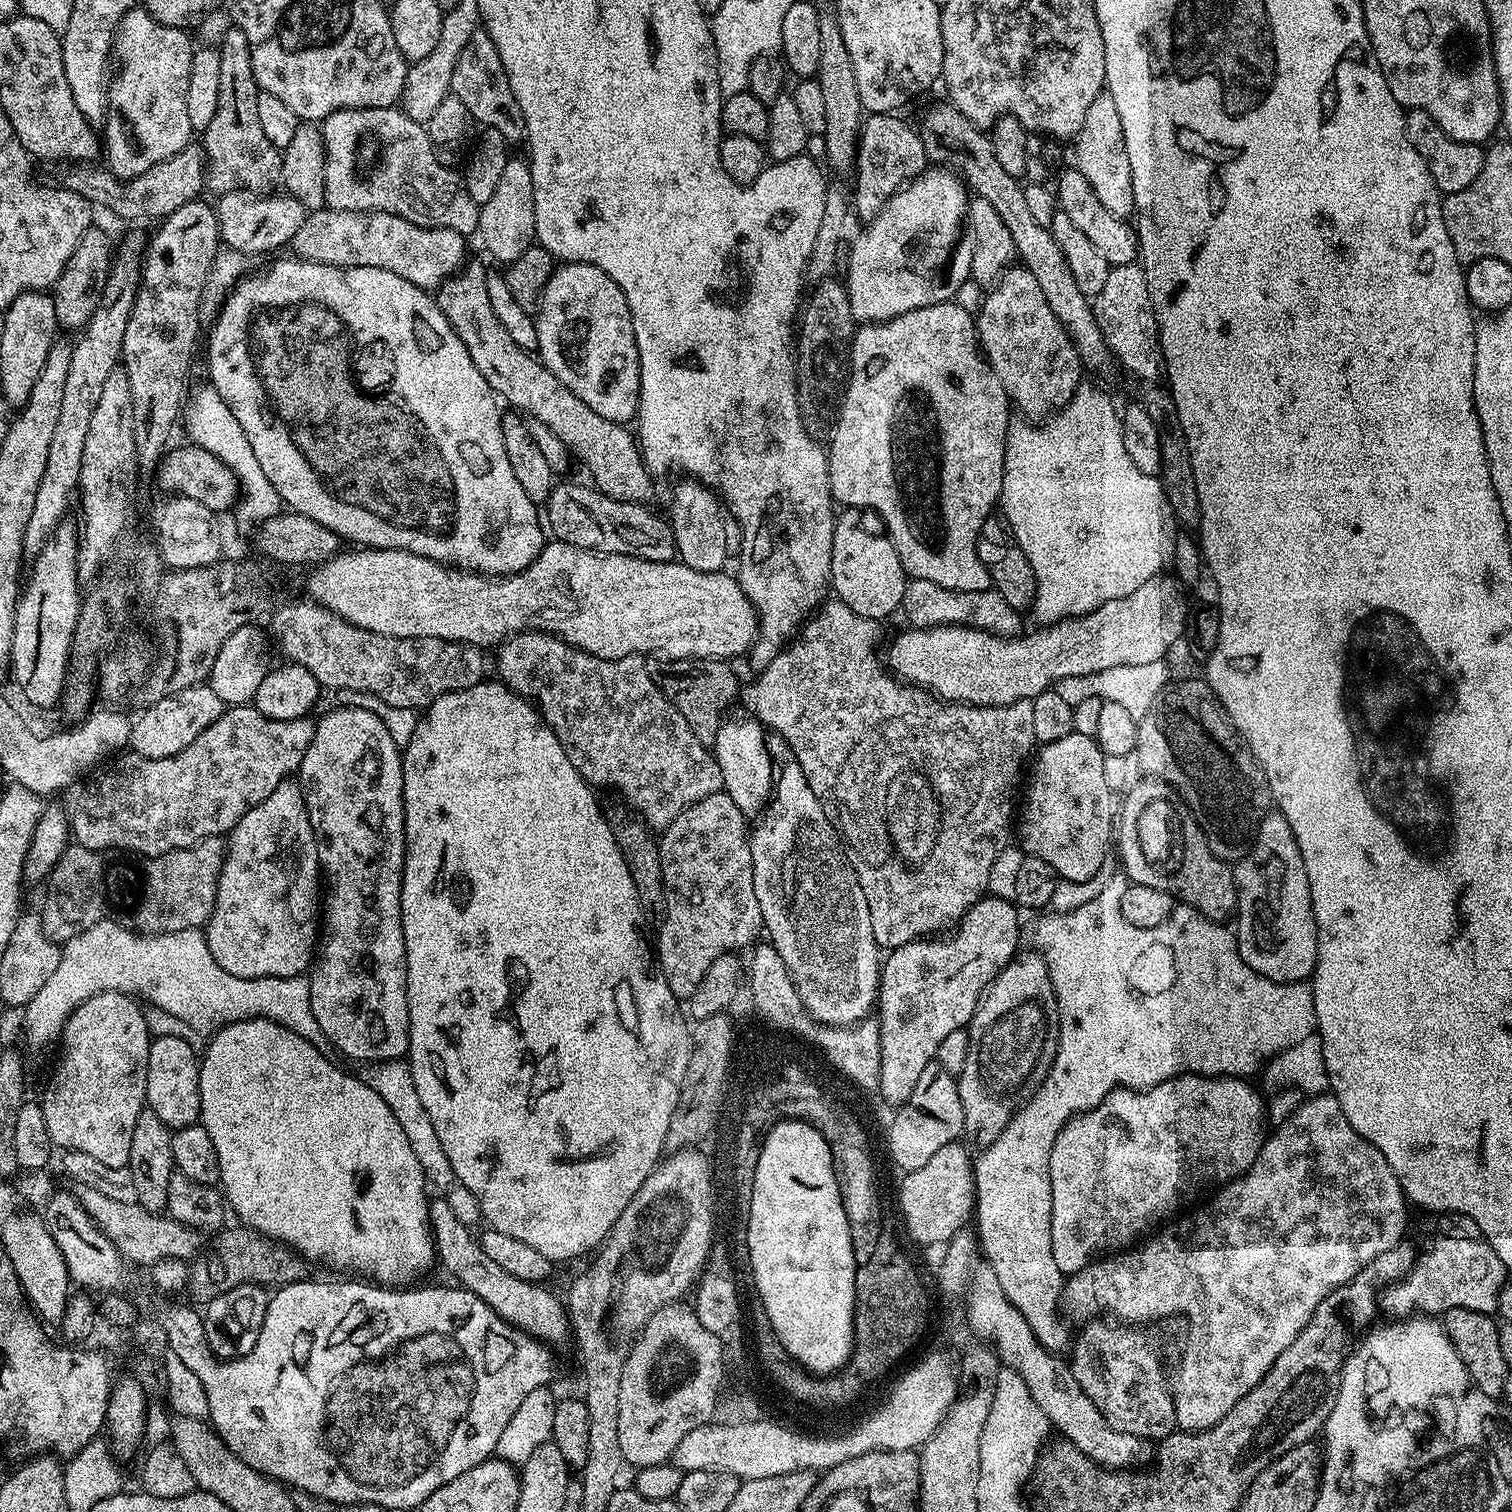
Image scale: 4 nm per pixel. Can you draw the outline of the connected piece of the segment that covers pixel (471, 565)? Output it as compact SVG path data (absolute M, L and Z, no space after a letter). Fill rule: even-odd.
M291 259L276 260L269 266L268 272L256 272L253 276L248 274L241 278L236 283L235 288L225 296L223 304L220 305L220 311L215 313L213 320L216 321L213 322L212 329L209 332L207 329L206 332L206 340L208 336L207 383L219 394L222 402L226 402L226 406L232 411L234 418L238 418L238 426L242 426L242 430L250 442L250 450L254 450L254 458L258 458L258 462L262 466L262 474L266 474L266 478L276 489L277 497L283 503L285 500L288 503L285 505L291 511L306 514L306 518L314 518L314 522L322 522L322 526L334 530L334 534L339 536L341 541L353 540L353 545L356 546L401 548L410 554L418 554L422 558L436 560L440 564L463 568L469 572L479 572L481 576L514 576L516 573L526 570L526 566L530 566L530 562L534 562L534 558L538 558L538 554L546 543L546 537L544 537L544 532L546 536L546 528L542 523L541 513L539 516L536 513L539 512L538 505L530 502L530 498L526 498L526 490L522 490L518 478L514 478L514 469L510 467L510 458L506 458L506 446L502 446L502 426L500 425L502 412L501 409L496 409L498 397L486 382L486 378L482 378L482 374L478 374L478 366L474 366L474 360L470 358L466 346L442 314L442 310L437 306L435 299L425 289L406 282L406 278L398 278L398 274L390 274L390 270L382 270L381 268L339 268L329 264L319 264L313 260Z

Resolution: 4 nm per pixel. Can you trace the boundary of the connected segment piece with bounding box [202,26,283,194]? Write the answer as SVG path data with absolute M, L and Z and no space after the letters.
M229 26L223 40L219 41L222 71L218 89L218 110L210 126L202 134L204 155L208 157L206 184L216 194L246 190L268 194L281 183L283 158L281 149L266 138L262 125L258 123L258 94L260 88L250 66L250 42L242 29Z

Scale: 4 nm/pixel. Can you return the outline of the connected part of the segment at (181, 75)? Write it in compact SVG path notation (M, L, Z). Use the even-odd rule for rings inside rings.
M137 6L128 11L128 13L120 19L120 24L116 28L116 39L114 41L114 60L115 63L120 63L120 69L115 69L114 75L111 77L110 83L108 85L108 115L104 117L104 123L102 125L102 144L106 149L106 156L108 152L108 161L106 161L107 167L115 174L115 176L121 177L126 180L133 180L138 174L146 174L146 170L150 170L154 165L158 162L162 162L166 158L170 158L174 154L178 154L178 150L182 150L187 146L187 144L193 139L194 133L192 131L192 127L190 126L190 117L188 115L188 111L186 110L186 82L190 82L190 58L192 57L192 53L194 51L194 43L192 44L192 40L188 37L189 33L185 31L183 28L171 28L170 26L166 26L162 22L158 22L153 16L148 13L147 10L143 8L143 6Z

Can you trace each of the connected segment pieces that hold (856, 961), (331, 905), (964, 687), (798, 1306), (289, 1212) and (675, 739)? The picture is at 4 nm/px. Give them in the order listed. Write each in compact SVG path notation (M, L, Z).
M772 734L767 737L768 754L777 765L778 775L774 780L772 795L762 813L762 815L751 825L748 841L750 842L750 858L752 859L752 869L754 870L754 894L758 894L758 906L762 910L764 919L764 928L766 929L767 939L778 950L778 954L784 963L783 971L789 972L792 976L794 986L802 998L802 1006L805 1010L820 1024L835 1024L837 1026L851 1026L860 1023L873 1011L874 1005L878 1000L880 990L880 970L882 967L882 950L876 944L874 938L874 926L870 922L870 906L866 906L866 894L862 894L862 886L858 882L856 872L852 869L852 862L848 859L848 853L845 845L842 843L842 837L836 831L836 827L830 822L822 802L810 790L806 782L806 774L802 774L802 766L794 758L790 746L784 739L778 735Z
M333 707L333 712L325 714L321 720L315 721L316 733L300 763L298 783L304 789L306 810L310 814L310 826L314 830L314 838L318 846L318 858L326 881L326 891L322 896L322 927L318 932L318 951L310 968L310 1010L314 1010L314 1018L318 1018L318 1026L324 1034L325 1041L333 1044L348 1060L365 1060L371 1066L386 1060L399 1060L408 1055L408 963L406 962L406 946L402 934L402 906L400 891L404 881L404 762L402 750L390 738L390 730L370 710L361 708Z
M1161 574L1150 578L1150 582L1142 582L1142 586L1138 586L1134 594L1126 594L1126 598L1106 602L1104 606L1084 616L1069 616L1054 624L1037 627L1037 632L1029 636L1007 636L958 624L937 624L934 628L908 626L905 632L893 638L886 664L901 681L917 688L930 689L933 696L945 702L994 706L1019 700L1033 701L1062 678L1094 674L1095 671L1107 670L1112 666L1145 665L1164 660L1167 652L1176 643L1181 643L1184 625L1188 623L1189 605L1184 604L1184 596L1180 591L1181 585L1171 575Z
M786 1118L780 1128L772 1131L772 1137L766 1138L764 1148L764 1160L758 1162L758 1175L756 1175L756 1201L750 1202L748 1235L748 1262L750 1265L750 1280L753 1280L756 1294L769 1315L770 1326L774 1334L782 1342L792 1359L797 1360L805 1370L812 1374L835 1374L843 1368L852 1352L852 1323L854 1322L854 1310L856 1309L856 1269L858 1267L854 1258L854 1250L850 1242L850 1226L846 1222L846 1210L842 1198L836 1196L836 1184L831 1184L832 1173L832 1149L824 1144L824 1136L819 1132L815 1123Z
M266 1018L239 1020L225 1024L211 1033L200 1062L200 1118L199 1123L210 1134L214 1141L214 1150L218 1150L220 1183L222 1195L227 1207L237 1216L241 1225L255 1228L269 1240L287 1245L293 1252L298 1252L308 1262L317 1260L320 1264L329 1264L332 1268L345 1268L345 1273L355 1274L360 1278L371 1278L381 1286L408 1286L422 1275L436 1260L436 1245L432 1242L432 1227L428 1221L430 1196L424 1193L426 1181L422 1166L418 1166L418 1157L406 1138L406 1130L390 1106L370 1090L370 1086L359 1075L351 1076L343 1072L332 1060L327 1060L320 1053L321 1049L311 1044L302 1034L294 1034L286 1026Z
M525 630L516 636L508 637L503 644L495 649L495 652L496 672L500 675L497 676L499 683L516 693L517 696L525 697L531 701L536 711L540 713L541 720L550 726L550 730L554 730L558 742L562 742L562 750L566 750L566 758L570 758L574 770L578 770L580 777L597 789L613 788L624 799L621 801L631 808L649 828L653 830L668 828L670 822L674 822L674 818L678 818L678 814L682 814L684 808L689 808L694 802L723 789L722 774L715 755L710 751L709 745L701 742L694 734L694 730L690 730L690 722L686 722L686 718L682 718L682 714L678 714L678 710L665 698L662 690L658 686L654 686L643 655L623 656L617 660L598 658L594 654L583 652L581 648L575 648L574 645L561 640L559 636L552 635L551 632L533 632L531 630Z

